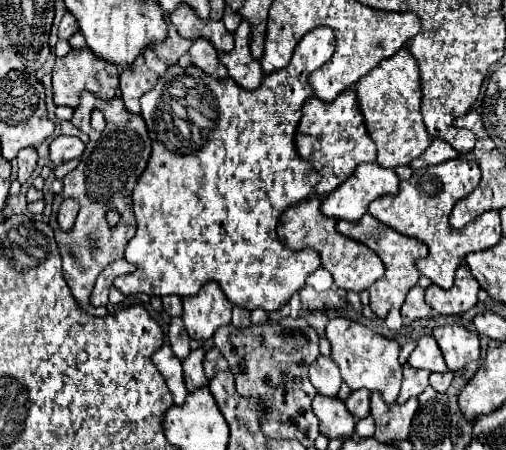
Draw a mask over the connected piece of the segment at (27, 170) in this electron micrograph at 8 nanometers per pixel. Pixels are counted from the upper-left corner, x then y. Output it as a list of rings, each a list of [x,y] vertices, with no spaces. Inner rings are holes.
[[[24,148],[16,160],[18,160],[18,182],[24,184],[36,170],[36,162],[38,162],[36,148]]]

